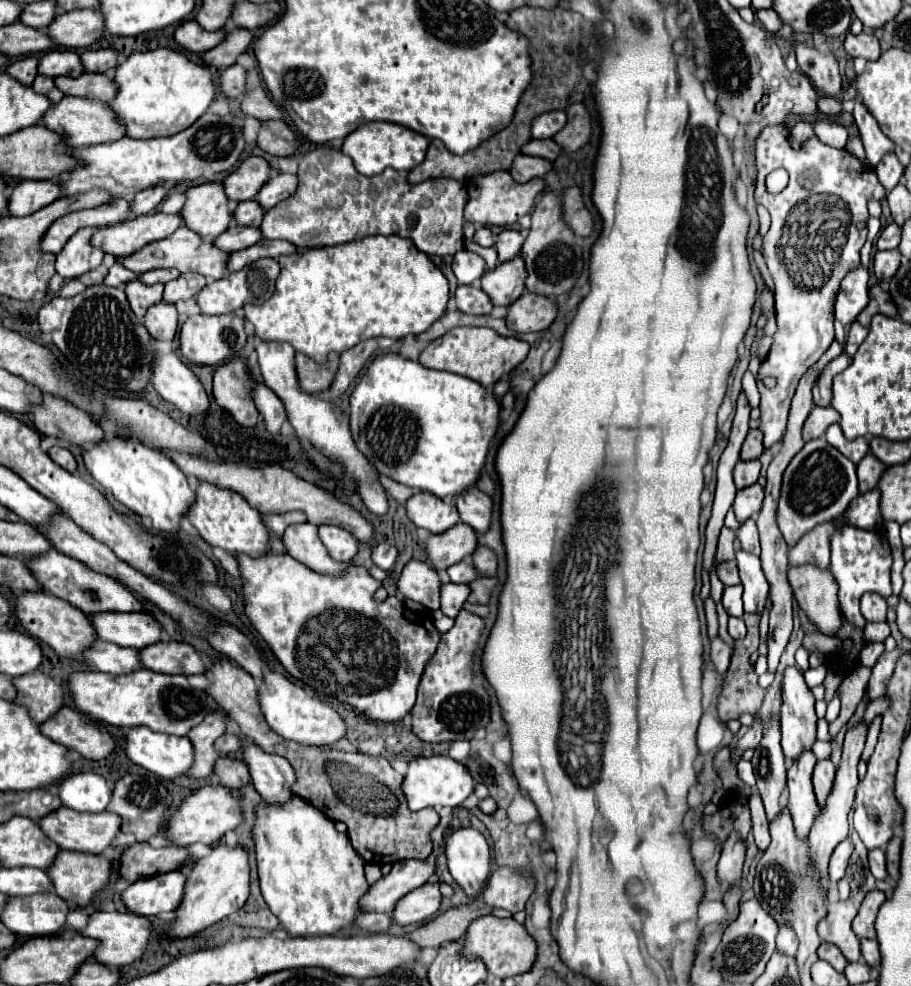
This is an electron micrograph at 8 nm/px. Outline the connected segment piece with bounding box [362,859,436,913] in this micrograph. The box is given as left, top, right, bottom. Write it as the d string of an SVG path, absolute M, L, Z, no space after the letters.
M420 859L394 863L392 871L384 875L376 885L372 885L366 897L362 897L362 907L364 911L392 913L398 899L402 899L416 887L422 887L434 875L436 875L436 867Z

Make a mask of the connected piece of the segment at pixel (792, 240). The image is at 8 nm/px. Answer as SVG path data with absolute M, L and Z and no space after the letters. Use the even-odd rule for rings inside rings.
M768 127L766 131L762 131L762 135L760 135L758 141L756 141L756 167L758 167L756 203L764 205L764 207L768 209L768 213L770 213L770 217L772 217L772 225L770 225L768 233L764 235L764 239L762 239L762 255L764 255L764 261L766 261L766 265L768 265L770 275L772 275L772 281L774 281L776 325L778 325L778 329L776 329L776 333L774 333L774 337L772 337L770 353L768 353L768 357L760 363L758 381L756 381L756 383L758 383L758 391L760 391L760 431L764 433L764 447L770 449L770 447L772 447L774 443L778 443L778 441L782 439L782 435L784 435L786 419L788 419L788 409L790 409L790 401L792 401L792 395L794 395L794 391L796 391L796 385L798 385L800 377L822 357L822 353L826 351L826 347L834 341L834 299L836 299L836 295L838 295L840 281L846 277L848 271L852 271L852 269L860 263L860 249L862 249L862 245L864 245L864 241L866 241L866 233L868 233L868 229L866 229L866 221L868 221L868 207L866 207L866 205L868 205L868 199L874 197L874 199L880 201L880 199L886 195L886 191L884 191L884 187L880 185L880 181L876 179L874 171L872 171L868 165L864 165L860 159L856 159L852 153L848 153L846 149L840 151L840 149L834 149L834 147L828 147L828 145L820 143L818 139L810 139L810 141L806 141L798 151L794 151L794 149L788 145L788 141L786 141L784 127ZM778 167L782 167L782 169L786 169L786 171L790 173L790 181L788 181L788 187L786 187L782 193L770 195L770 193L766 191L766 183L764 183L764 181L766 181L766 175L768 175L772 169L778 169ZM764 377L776 377L776 387L774 387L774 389L766 389L764 383L762 383Z

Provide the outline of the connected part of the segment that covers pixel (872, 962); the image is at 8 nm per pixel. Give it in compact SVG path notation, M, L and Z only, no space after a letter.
M862 939L862 957L870 967L880 965L880 951L878 951L878 941L876 939Z

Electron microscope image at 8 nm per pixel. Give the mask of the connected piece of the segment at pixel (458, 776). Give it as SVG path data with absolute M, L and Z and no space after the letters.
M430 755L410 761L402 789L406 793L410 811L420 811L424 807L458 807L474 791L474 785L476 783L470 771L462 763L448 755Z

